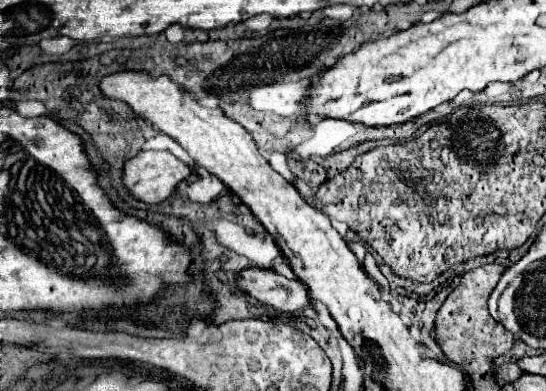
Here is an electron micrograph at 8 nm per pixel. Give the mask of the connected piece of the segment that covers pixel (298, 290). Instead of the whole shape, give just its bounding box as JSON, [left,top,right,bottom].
[237,266,311,312]

